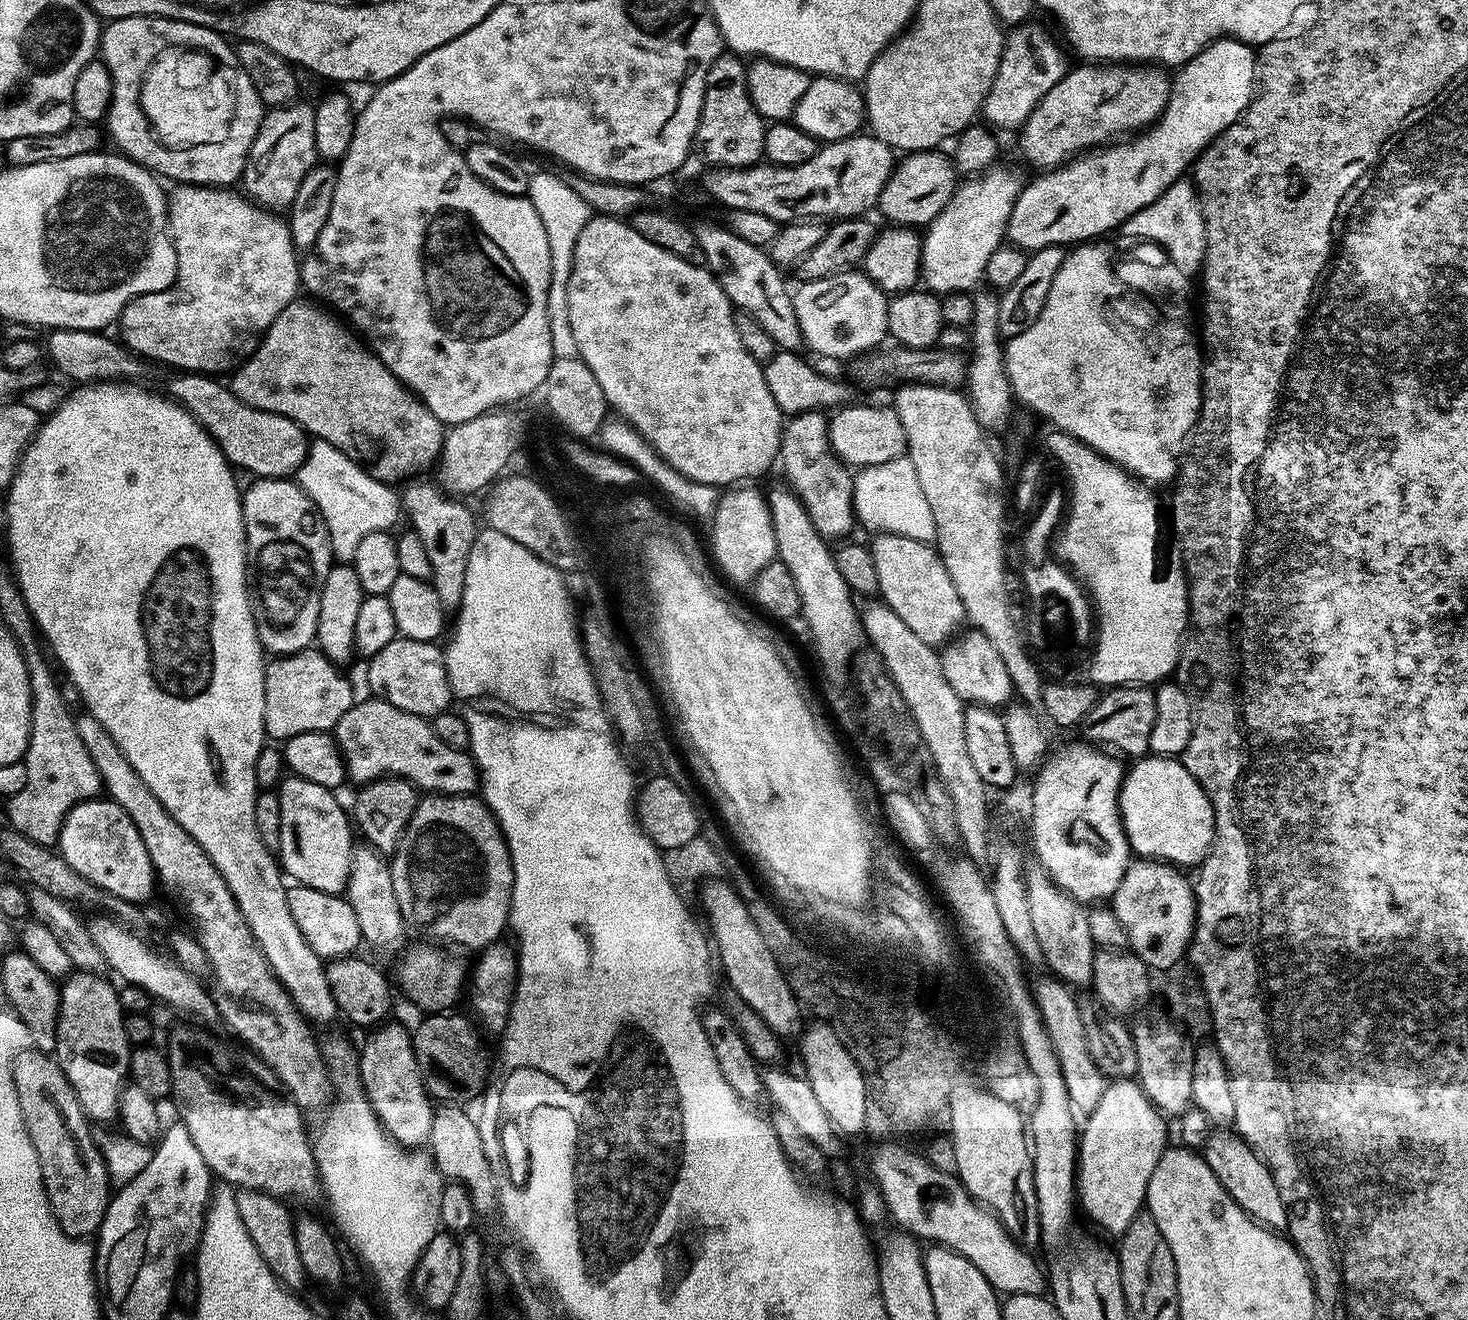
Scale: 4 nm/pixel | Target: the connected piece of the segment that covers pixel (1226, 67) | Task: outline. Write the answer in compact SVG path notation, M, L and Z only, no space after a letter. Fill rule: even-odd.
M1221 38L1218 40L1213 40L1211 44L1208 45L1207 48L1203 48L1195 58L1188 61L1187 64L1183 65L1179 69L1180 72L1176 76L1176 81L1172 84L1172 93L1169 91L1166 96L1166 103L1164 109L1168 111L1168 116L1161 113L1160 117L1164 119L1164 124L1160 124L1160 128L1156 128L1156 132L1152 132L1152 136L1146 136L1143 132L1140 132L1144 140L1140 140L1136 135L1133 135L1131 138L1125 139L1124 142L1128 146L1128 148L1124 148L1120 142L1113 142L1107 146L1101 146L1095 150L1085 151L1083 154L1077 155L1075 158L1069 159L1067 162L1060 165L1058 168L1054 168L1048 171L1045 171L1043 174L1037 175L1040 176L1036 180L1032 180L1029 184L1025 183L1020 190L1020 196L1016 199L1016 205L1014 206L1014 210L1010 214L1010 218L1008 219L1006 225L1006 238L1007 241L1014 245L1017 249L1033 252L1042 248L1050 248L1050 247L1061 247L1061 246L1069 246L1068 244L1074 244L1070 246L1076 246L1076 243L1079 240L1088 240L1084 242L1092 242L1095 236L1104 236L1107 232L1112 232L1115 230L1119 224L1124 224L1128 219L1139 217L1140 213L1144 211L1143 208L1140 207L1140 204L1144 205L1145 209L1151 207L1151 205L1155 202L1152 199L1152 196L1159 199L1159 196L1156 195L1156 192L1159 192L1162 195L1160 188L1165 191L1167 188L1164 184L1167 184L1170 187L1168 180L1174 183L1172 176L1176 177L1176 179L1181 179L1185 175L1184 167L1191 165L1193 163L1194 158L1199 157L1200 153L1204 151L1205 148L1208 147L1209 144L1212 143L1213 140L1216 139L1217 136L1220 135L1216 128L1219 128L1221 132L1225 132L1231 124L1228 120L1231 120L1234 124L1236 121L1232 119L1234 116L1237 120L1240 119L1244 114L1243 108L1240 107L1240 104L1244 105L1247 108L1247 104L1244 103L1244 96L1247 96L1250 100L1254 95L1254 88L1249 86L1248 84L1248 76L1251 76L1253 79L1256 78L1256 58L1257 53L1254 51L1250 56L1248 53L1253 50L1249 45L1246 45L1241 42L1241 40L1234 40L1231 38Z

